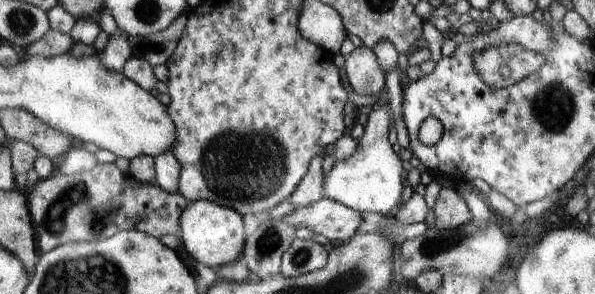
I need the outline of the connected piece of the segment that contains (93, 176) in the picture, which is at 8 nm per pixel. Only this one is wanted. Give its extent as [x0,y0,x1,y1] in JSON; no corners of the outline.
[28,163,190,254]

